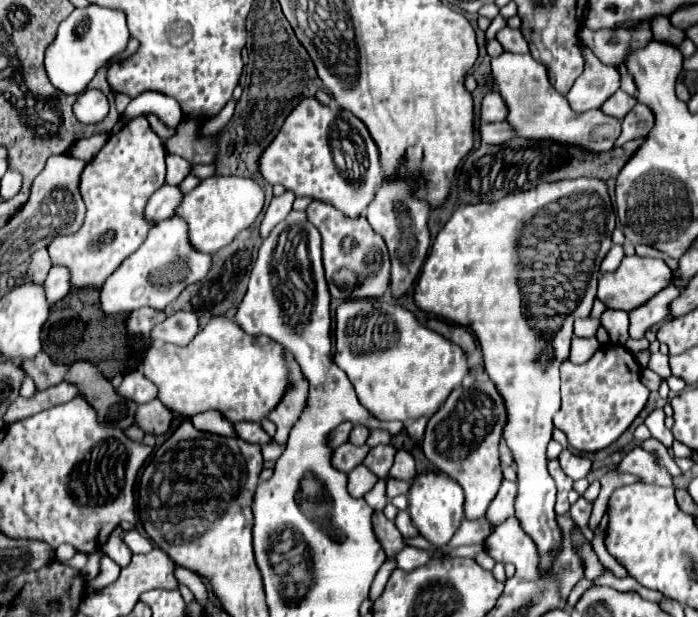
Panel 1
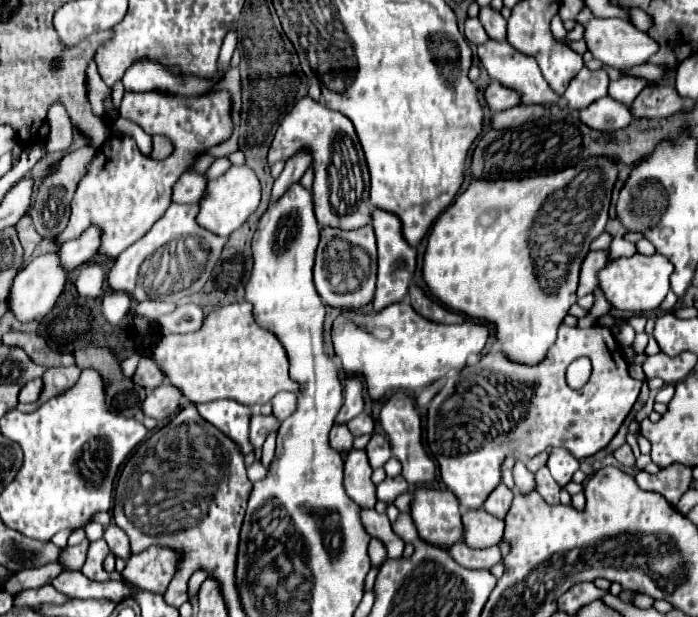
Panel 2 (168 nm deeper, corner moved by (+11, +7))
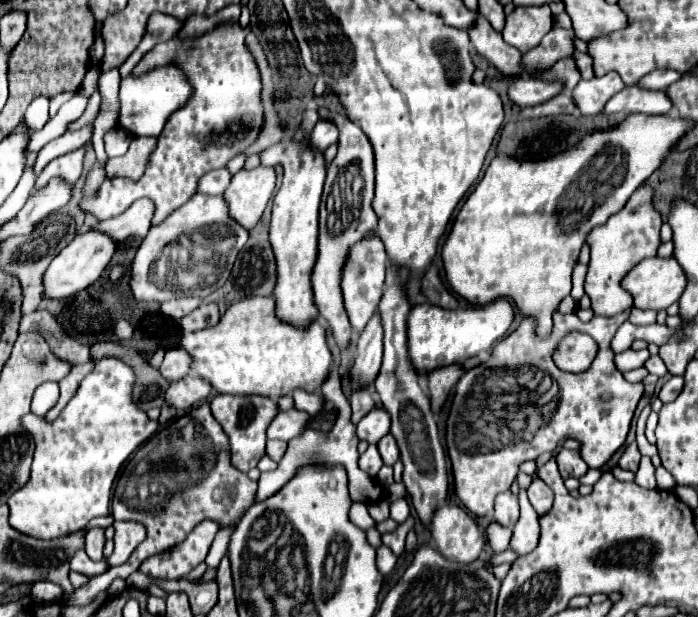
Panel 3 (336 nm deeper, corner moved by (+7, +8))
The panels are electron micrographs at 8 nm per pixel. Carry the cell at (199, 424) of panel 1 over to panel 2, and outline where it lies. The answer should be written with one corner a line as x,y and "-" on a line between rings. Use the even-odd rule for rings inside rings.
220,399
210,403
196,405
198,413
212,423
216,429
220,429
226,437
232,437
232,441
240,447
242,455
248,455
254,451
250,443
250,419
254,409
250,405
242,405
232,399

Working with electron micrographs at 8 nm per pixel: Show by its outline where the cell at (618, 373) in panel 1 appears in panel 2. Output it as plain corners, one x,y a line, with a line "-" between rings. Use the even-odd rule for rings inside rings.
560,325
558,339
538,365
524,365
508,359
504,353
486,353
484,367
472,365
464,371
452,373
446,377
444,387
432,399
428,407
428,447
434,459
440,465
440,477
446,487
458,497
464,509
478,509
484,505
488,495
502,481
502,463
516,447
516,453
522,457
534,457
550,447
564,447
578,459
592,457
604,449
612,437
618,433
622,421
630,413
632,405
638,399
642,383
628,375
628,365
622,359
620,347
614,343
608,327
592,325
588,329
-
580,355
594,357
592,375
588,383
580,389
570,389
566,385
566,369

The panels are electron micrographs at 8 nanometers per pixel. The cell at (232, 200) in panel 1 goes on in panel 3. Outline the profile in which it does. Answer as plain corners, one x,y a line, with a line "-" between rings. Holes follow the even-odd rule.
266,166
236,172
224,192
232,220
236,220
246,230
254,228
274,192
274,184
276,174

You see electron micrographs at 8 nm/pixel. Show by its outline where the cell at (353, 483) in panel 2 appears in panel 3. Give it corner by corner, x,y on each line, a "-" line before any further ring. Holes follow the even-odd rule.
370,444
364,454
360,454
360,468
372,478
376,478
378,470
382,468
382,458
380,458
378,448
374,444

